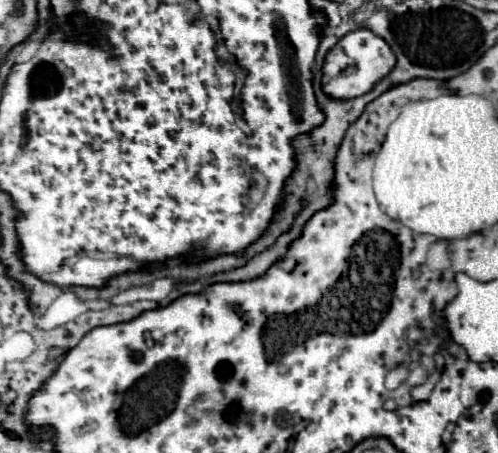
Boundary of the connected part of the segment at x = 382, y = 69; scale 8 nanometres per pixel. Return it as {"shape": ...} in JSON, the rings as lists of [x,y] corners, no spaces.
{"shape":[[[356,29],[338,41],[338,47],[330,51],[324,63],[322,87],[328,95],[336,99],[354,99],[368,93],[382,77],[386,77],[396,65],[396,55],[392,47],[370,29]]]}

